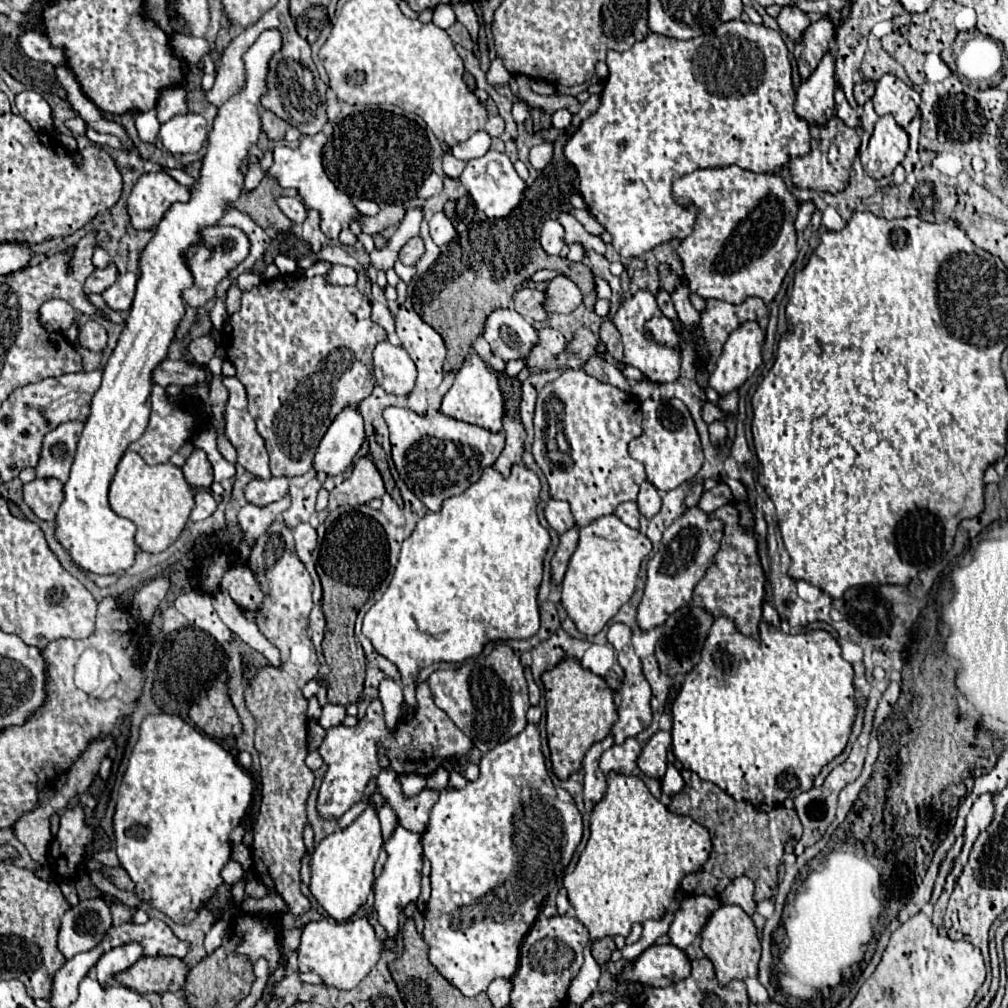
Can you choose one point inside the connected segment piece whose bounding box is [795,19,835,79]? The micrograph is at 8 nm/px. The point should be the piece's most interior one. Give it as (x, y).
(815, 42)

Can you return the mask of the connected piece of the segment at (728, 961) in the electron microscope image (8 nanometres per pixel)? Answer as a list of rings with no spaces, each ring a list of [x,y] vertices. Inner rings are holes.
[[[721,905],[709,917],[701,937],[703,937],[703,943],[701,943],[703,953],[713,961],[721,987],[725,987],[733,979],[757,977],[759,973],[757,965],[761,959],[761,943],[759,943],[753,919],[739,905]]]

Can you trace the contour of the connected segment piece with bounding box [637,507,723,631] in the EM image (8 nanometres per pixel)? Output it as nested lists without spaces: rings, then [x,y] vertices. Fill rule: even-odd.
[[[691,507],[683,513],[665,533],[659,545],[659,553],[647,563],[647,587],[637,609],[637,625],[643,631],[651,631],[665,623],[665,619],[691,601],[695,585],[701,581],[723,537],[721,521],[709,521],[709,517],[699,509]]]

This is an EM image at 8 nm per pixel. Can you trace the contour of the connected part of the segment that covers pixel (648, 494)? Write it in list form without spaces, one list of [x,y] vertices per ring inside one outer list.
[[[643,481],[641,483],[641,491],[639,491],[639,497],[637,497],[637,505],[639,505],[641,515],[645,515],[647,519],[651,519],[661,509],[659,491],[649,481]]]

